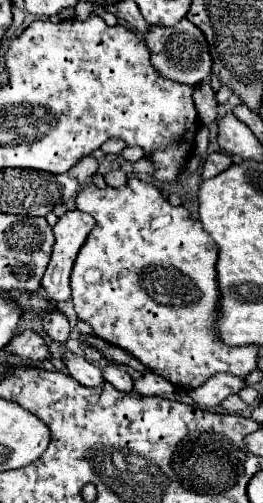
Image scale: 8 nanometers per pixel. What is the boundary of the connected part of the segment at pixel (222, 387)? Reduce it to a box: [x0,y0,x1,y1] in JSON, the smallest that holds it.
[190,374,246,410]

